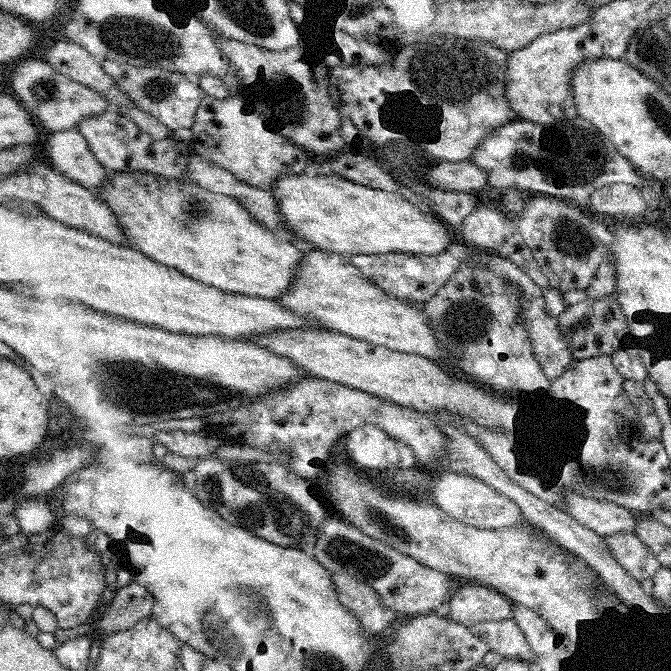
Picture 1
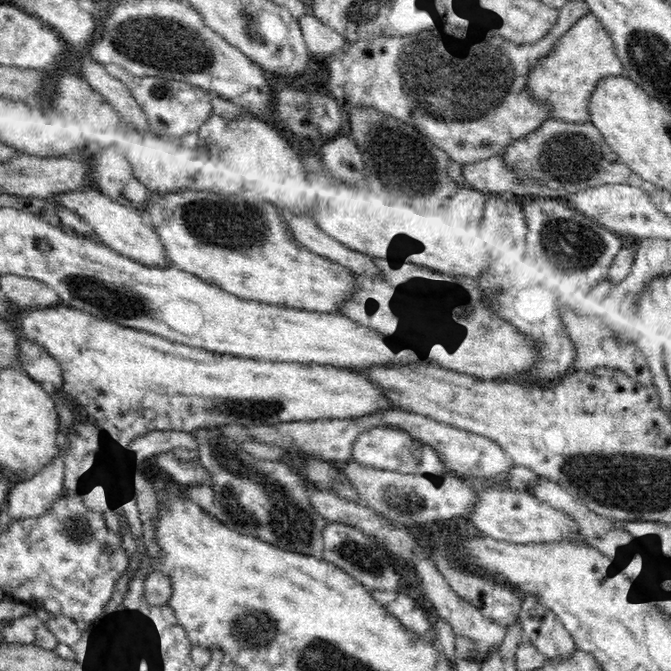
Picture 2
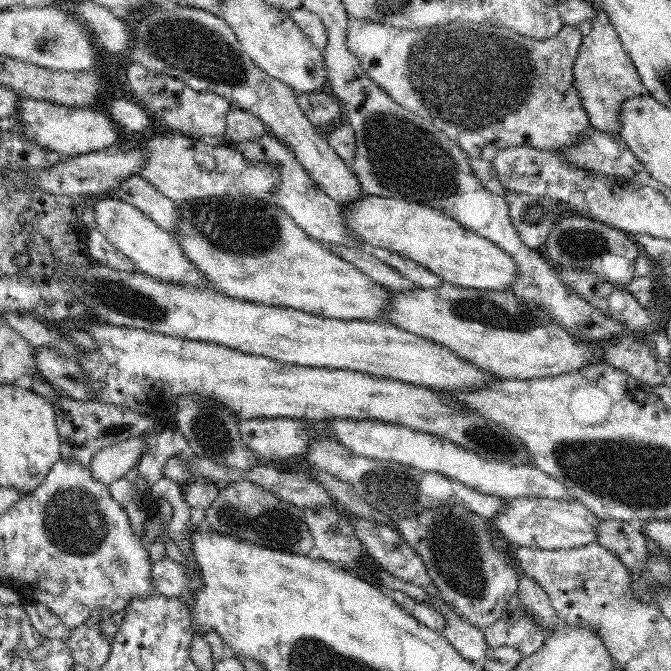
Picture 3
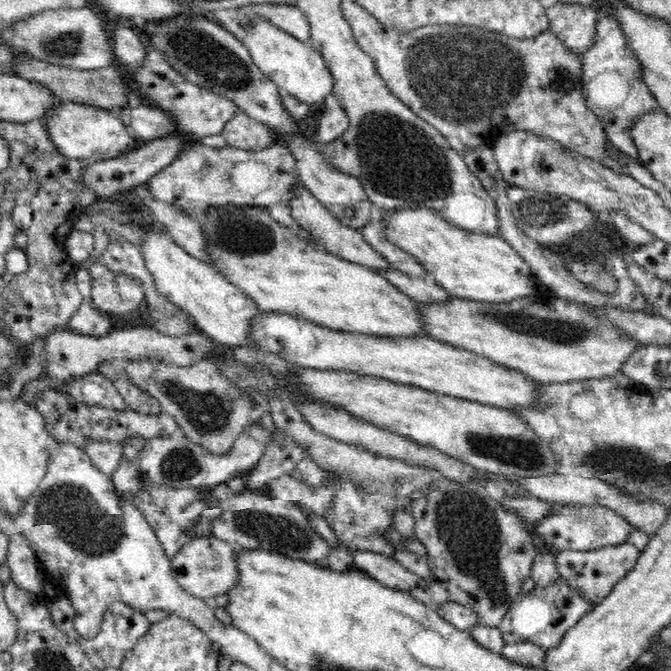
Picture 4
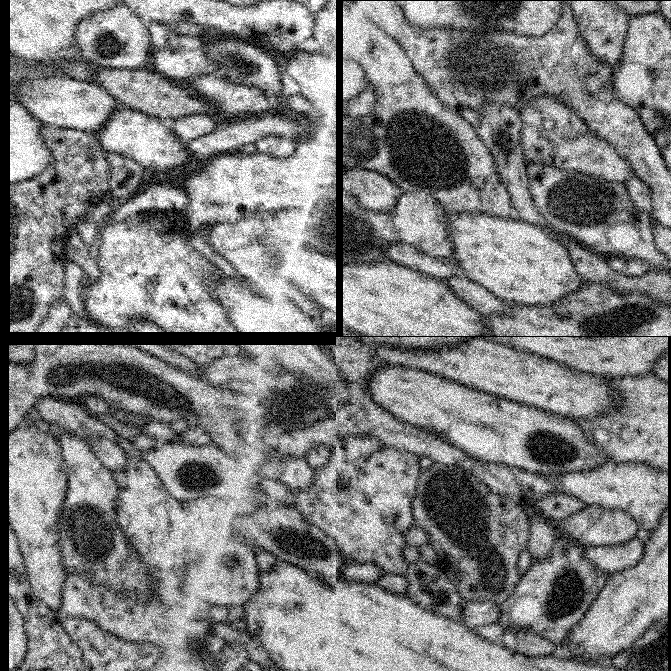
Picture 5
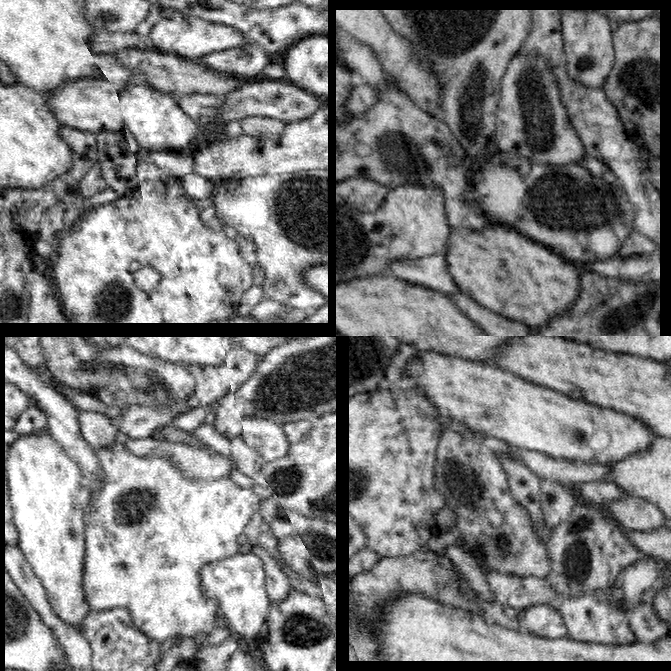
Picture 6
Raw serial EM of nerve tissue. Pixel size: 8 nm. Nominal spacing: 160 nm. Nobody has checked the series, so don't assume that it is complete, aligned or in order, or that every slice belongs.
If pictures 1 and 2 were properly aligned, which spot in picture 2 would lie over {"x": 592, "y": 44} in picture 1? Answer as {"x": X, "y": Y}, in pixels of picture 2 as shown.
{"x": 588, "y": 47}

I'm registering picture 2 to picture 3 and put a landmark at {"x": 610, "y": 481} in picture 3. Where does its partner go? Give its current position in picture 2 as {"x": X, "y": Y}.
{"x": 618, "y": 484}

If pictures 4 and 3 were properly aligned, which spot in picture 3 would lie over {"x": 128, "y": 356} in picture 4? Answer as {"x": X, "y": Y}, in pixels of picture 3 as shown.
{"x": 137, "y": 355}

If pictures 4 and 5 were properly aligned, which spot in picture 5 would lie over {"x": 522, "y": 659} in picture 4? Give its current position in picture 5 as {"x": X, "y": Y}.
{"x": 512, "y": 653}

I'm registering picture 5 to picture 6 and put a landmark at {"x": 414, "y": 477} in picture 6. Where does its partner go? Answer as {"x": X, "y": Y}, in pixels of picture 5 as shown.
{"x": 405, "y": 494}

